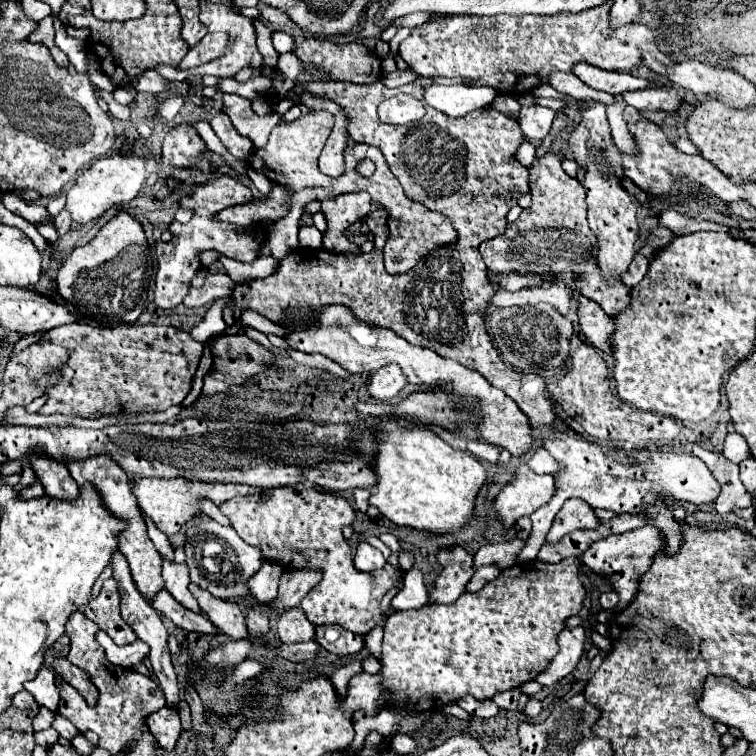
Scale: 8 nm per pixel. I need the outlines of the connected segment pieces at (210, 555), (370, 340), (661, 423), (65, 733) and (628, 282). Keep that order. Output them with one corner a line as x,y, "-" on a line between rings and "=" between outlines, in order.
212,519
186,529
184,551
186,551
186,565
190,567
190,581
206,591
212,591
212,595
218,595
222,599
238,599
250,595
246,581
264,563
258,547
244,543
244,539
236,535
234,527
224,527
=
328,305
328,307
322,307
320,311
308,309
308,315
306,313
292,315
288,311
288,315
284,315
284,323
280,325
290,329
290,333
282,337
290,349
296,349
308,355
320,353
350,373
372,373
388,363
398,363
410,385
440,389
450,383
450,391
458,395
466,407
472,407
478,413
476,427
484,441
504,447
512,455
522,455
532,445
528,417
518,409
518,405
508,395
492,387
480,373
466,369
452,359
444,359
436,355
432,349
410,345
406,339
400,339
394,331
388,331
382,327
368,327
368,325
366,325
366,331
362,331
360,329
362,319
356,319
352,311
348,311
344,305
=
578,347
570,359
570,371
556,383
552,397
564,409
568,417
578,421
584,431
596,439
618,439
634,445
646,441
672,441
678,435
678,423
666,415
650,411
638,411
636,407
622,403
610,389
610,373
606,361
592,347
=
56,713
56,719
54,719
54,723
52,723
52,727
64,737
64,739
72,739
76,733
78,733
78,729
66,719
66,717
62,717
60,713
=
636,254
627,271
622,274
622,281
629,288
634,287
643,279
648,266
649,261
642,254

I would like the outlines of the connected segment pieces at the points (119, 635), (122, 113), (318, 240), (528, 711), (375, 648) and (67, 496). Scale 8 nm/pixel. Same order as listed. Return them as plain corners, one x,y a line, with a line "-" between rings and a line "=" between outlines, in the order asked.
112,577
104,581
100,595
86,605
84,615
106,631
116,645
130,645
138,641
134,631
128,629
128,623
124,623
120,615
120,593
=
100,91
100,95
106,99
106,103
108,103
108,107
110,107
110,113
112,113
114,117
118,117
118,119
122,119
122,121
130,121
130,109
128,109
128,107
124,107
124,105
116,103
116,101
114,101
114,97
112,97
110,93
=
300,227
299,234
299,247
308,250
318,250
322,247
322,235
316,227
=
530,697
526,707
524,707
524,715
530,717
530,719
536,719
540,715
540,711
542,711
542,701
536,699
536,697
=
376,625
376,627
364,637
364,641
366,641
368,651
370,651
376,659
380,659
380,649
382,649
382,625
=
32,455
32,457
28,457
28,463
34,469
34,473
38,475
38,479
42,481
48,497
64,499
64,501
78,499
80,487
72,479
66,465
60,465
44,455

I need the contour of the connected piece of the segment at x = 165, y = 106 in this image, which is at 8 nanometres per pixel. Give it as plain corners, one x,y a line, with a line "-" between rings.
172,95
172,97
164,99
162,103
158,103
158,111
160,111
160,115
162,115
166,121
170,121
170,119
176,117
176,113
178,113
180,107
182,107
182,103
184,103
184,97

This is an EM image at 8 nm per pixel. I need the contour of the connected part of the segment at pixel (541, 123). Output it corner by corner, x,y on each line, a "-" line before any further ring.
522,107
518,125
528,139
544,139
552,127
554,111
548,107

